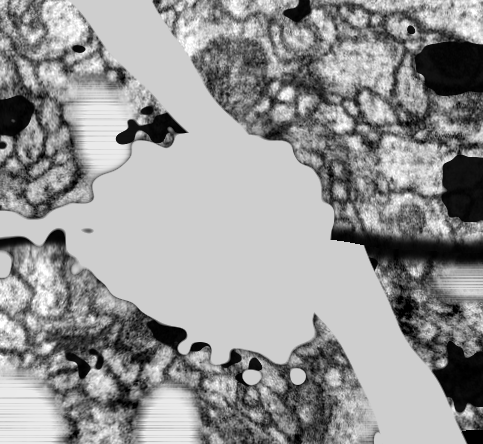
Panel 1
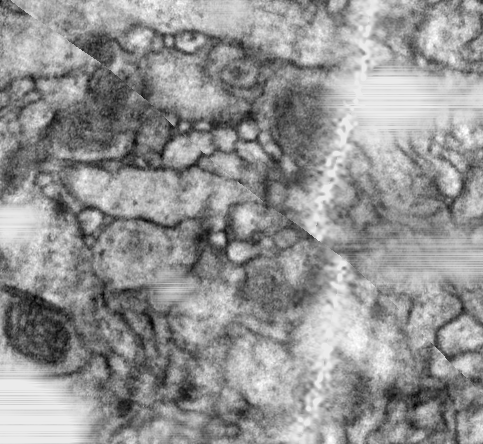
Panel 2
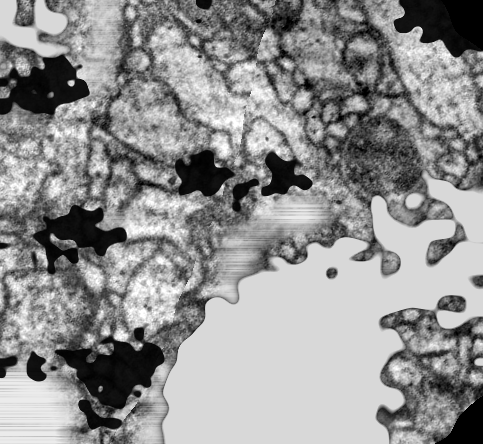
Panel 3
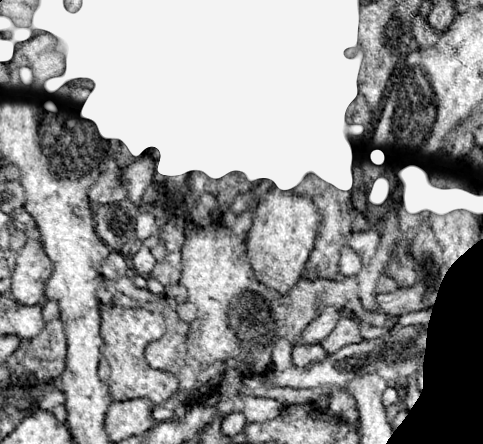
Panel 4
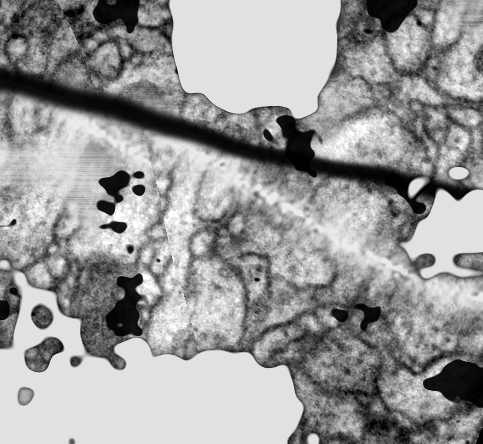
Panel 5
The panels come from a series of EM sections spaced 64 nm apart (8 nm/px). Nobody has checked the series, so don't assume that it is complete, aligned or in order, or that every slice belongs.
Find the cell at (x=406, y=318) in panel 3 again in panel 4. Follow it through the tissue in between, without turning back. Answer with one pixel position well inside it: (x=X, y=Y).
(x=33, y=270)

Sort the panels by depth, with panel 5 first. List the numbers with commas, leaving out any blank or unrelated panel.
5, 3, 2, 1, 4

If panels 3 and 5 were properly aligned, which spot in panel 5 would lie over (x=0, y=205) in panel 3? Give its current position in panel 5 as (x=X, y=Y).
(x=355, y=412)

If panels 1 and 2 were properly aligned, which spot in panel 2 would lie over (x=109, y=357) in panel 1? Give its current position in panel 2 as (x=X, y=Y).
(x=375, y=418)

